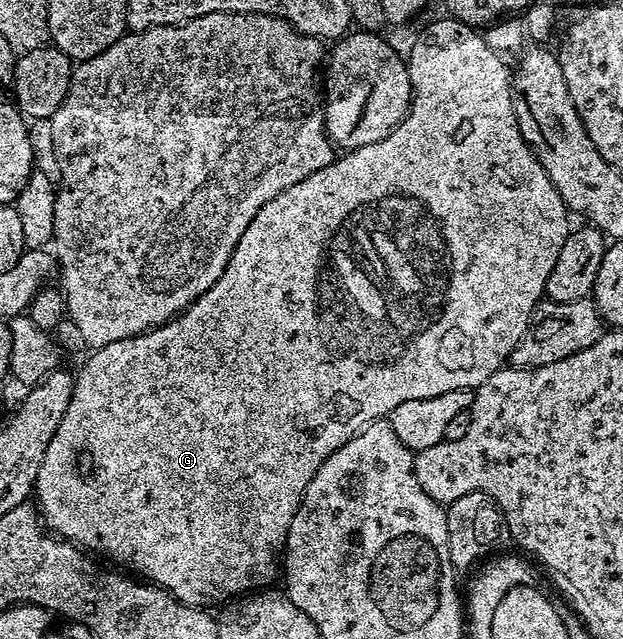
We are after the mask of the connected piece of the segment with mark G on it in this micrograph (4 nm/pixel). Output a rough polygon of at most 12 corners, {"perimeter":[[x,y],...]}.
{"perimeter":[[484,34],[96,348],[50,532],[268,588],[335,449],[476,389],[571,212]]}

